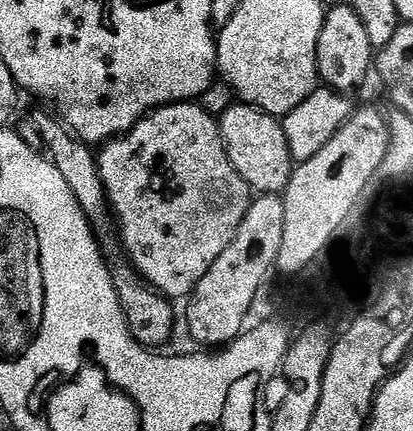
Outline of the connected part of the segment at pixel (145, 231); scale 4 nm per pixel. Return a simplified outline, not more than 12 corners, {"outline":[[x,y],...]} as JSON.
{"outline":[[196,101],[95,158],[138,275],[188,299],[251,191]]}

